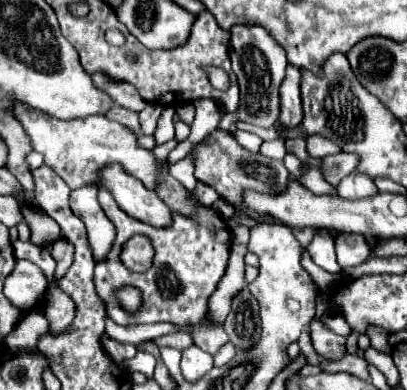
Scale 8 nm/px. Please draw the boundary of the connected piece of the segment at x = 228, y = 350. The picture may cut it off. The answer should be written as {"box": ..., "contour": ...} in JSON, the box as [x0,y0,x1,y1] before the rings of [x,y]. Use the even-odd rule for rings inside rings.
{"box":[214,344,236,366],"contour":[[[226,344],[216,356],[214,356],[214,366],[224,366],[226,362],[230,362],[236,354],[236,348],[232,344]]]}

